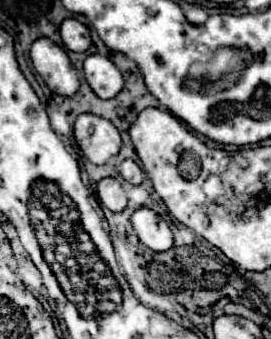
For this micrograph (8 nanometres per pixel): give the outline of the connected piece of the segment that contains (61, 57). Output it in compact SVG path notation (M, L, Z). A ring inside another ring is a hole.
M39 38L33 42L31 62L37 74L55 94L73 96L79 90L79 78L67 52L49 38Z

